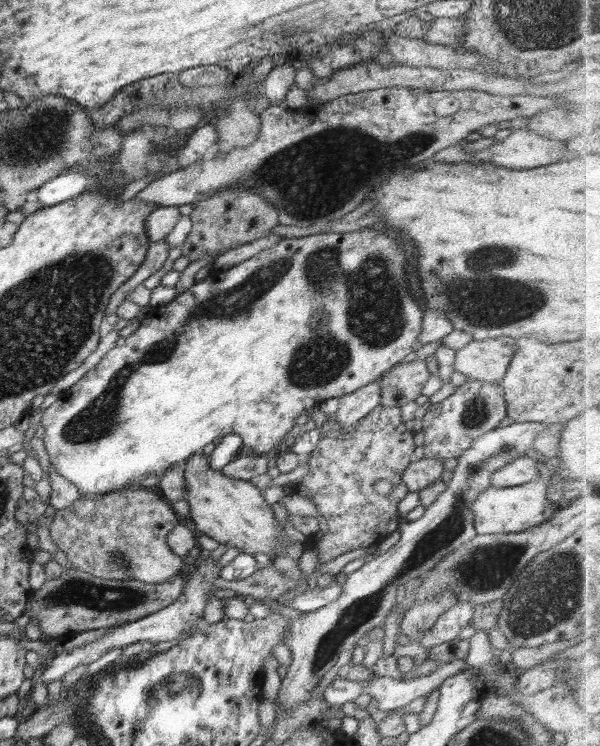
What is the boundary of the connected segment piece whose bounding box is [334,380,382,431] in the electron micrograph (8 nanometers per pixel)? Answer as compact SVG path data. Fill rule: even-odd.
M377 380L339 398L339 409L334 419L344 431L354 429L362 417L381 404L380 385Z

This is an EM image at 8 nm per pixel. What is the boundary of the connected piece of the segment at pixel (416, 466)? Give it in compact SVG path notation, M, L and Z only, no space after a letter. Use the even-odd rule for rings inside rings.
M424 457L417 461L412 460L402 474L402 481L408 487L408 492L418 492L431 486L434 482L440 481L444 471L443 460Z

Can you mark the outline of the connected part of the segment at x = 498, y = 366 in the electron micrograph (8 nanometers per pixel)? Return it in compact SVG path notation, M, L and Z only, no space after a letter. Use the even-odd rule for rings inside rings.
M507 336L473 340L456 351L454 368L465 378L500 384L516 349L516 339Z

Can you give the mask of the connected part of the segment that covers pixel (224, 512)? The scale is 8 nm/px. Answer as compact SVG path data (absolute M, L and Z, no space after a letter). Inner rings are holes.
M202 452L190 456L183 464L186 484L185 498L190 506L190 518L198 533L225 543L231 554L236 552L254 555L266 553L275 559L285 551L289 543L286 532L278 526L272 508L263 498L264 492L246 480L233 480L221 470L213 470L209 456Z

